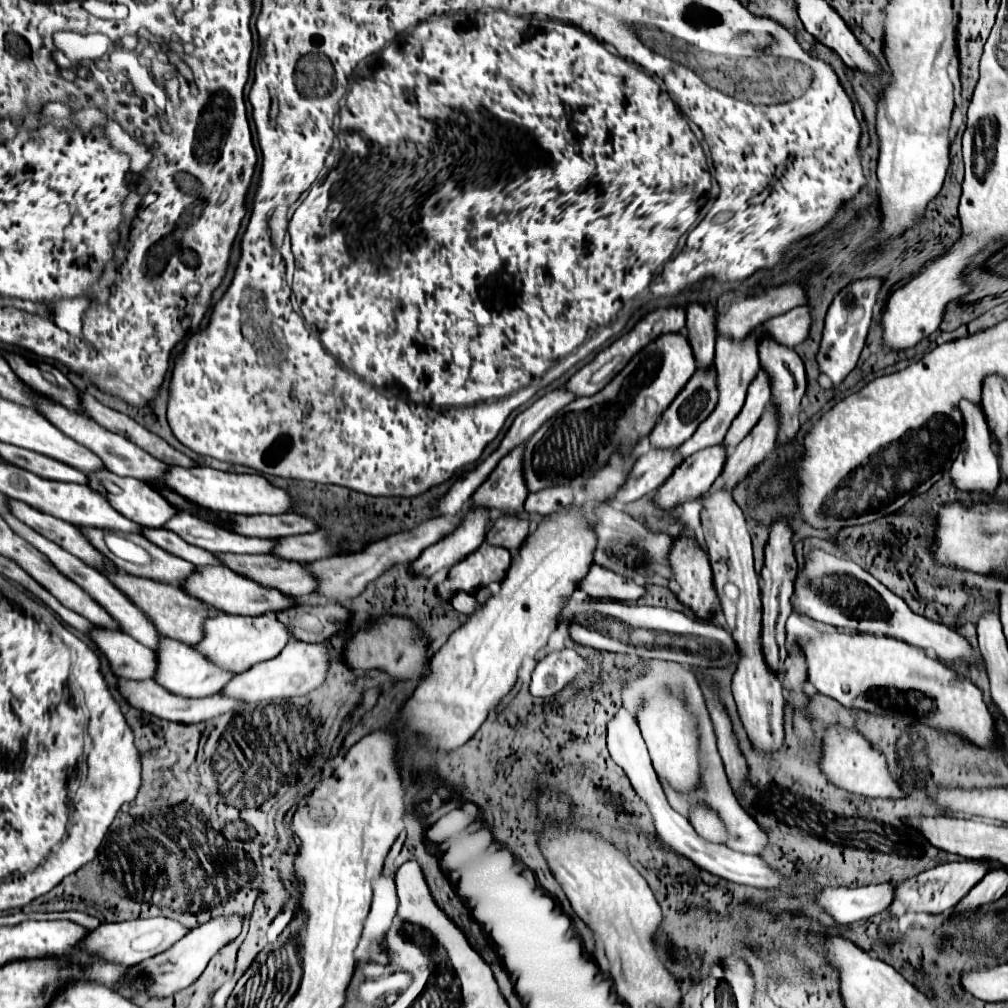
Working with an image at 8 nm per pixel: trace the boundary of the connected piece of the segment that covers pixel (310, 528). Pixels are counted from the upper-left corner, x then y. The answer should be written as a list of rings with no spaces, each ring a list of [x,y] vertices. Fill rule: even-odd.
[[[281,513],[281,515],[231,515],[233,527],[229,531],[235,531],[245,537],[261,537],[261,539],[279,539],[279,537],[289,537],[289,535],[299,535],[299,533],[313,533],[317,525],[303,515],[293,515],[293,513]]]

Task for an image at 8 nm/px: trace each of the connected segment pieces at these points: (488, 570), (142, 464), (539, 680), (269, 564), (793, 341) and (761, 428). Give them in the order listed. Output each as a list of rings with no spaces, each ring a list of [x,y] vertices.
[[[485,547],[467,555],[463,561],[451,567],[451,573],[443,583],[437,585],[441,599],[451,599],[455,591],[473,593],[479,587],[487,587],[491,581],[501,581],[507,567],[511,565],[511,555],[503,547]]]
[[[37,395],[37,403],[41,403],[41,415],[47,417],[57,429],[61,429],[67,437],[75,439],[77,443],[85,445],[87,449],[91,449],[93,453],[99,455],[99,459],[105,463],[105,467],[111,473],[117,473],[121,477],[137,477],[141,481],[149,481],[149,479],[157,479],[161,477],[169,465],[165,465],[159,459],[153,459],[149,453],[145,453],[141,447],[137,447],[135,443],[131,443],[129,439],[125,439],[123,435],[117,435],[105,427],[101,427],[99,423],[95,423],[93,419],[89,419],[87,415],[73,415],[73,411],[65,411],[65,407],[61,407],[61,403],[53,403],[53,399],[45,399],[45,395]]]
[[[573,649],[549,653],[537,663],[533,671],[531,695],[551,697],[557,691],[561,691],[565,685],[573,683],[585,669],[587,669],[585,659],[577,655]]]
[[[213,553],[221,557],[221,565],[231,567],[239,575],[249,575],[255,583],[265,587],[277,587],[293,599],[303,599],[311,595],[317,581],[305,571],[303,563],[285,561],[273,555],[235,555],[235,553]]]
[[[803,305],[803,307],[795,307],[795,309],[787,311],[785,315],[769,319],[761,327],[757,327],[753,333],[755,333],[757,339],[761,339],[765,333],[769,333],[781,345],[797,347],[797,345],[801,345],[809,337],[811,323],[813,323],[811,307]]]
[[[773,405],[765,409],[759,423],[749,431],[749,435],[733,449],[729,451],[725,469],[721,473],[723,483],[733,489],[751,467],[761,463],[769,451],[775,449],[777,443],[777,411],[773,411]]]

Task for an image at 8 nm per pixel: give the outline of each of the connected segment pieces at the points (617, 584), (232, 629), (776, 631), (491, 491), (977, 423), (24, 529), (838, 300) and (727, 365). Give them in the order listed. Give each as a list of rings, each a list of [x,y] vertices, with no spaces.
[[[593,565],[587,577],[579,583],[579,589],[583,589],[593,599],[617,599],[617,601],[637,601],[647,595],[645,585],[637,585],[631,579],[625,579],[623,575],[617,575],[615,571],[609,571],[601,565]]]
[[[217,613],[215,617],[209,617],[205,621],[205,639],[201,643],[195,643],[201,651],[201,655],[207,655],[211,663],[217,663],[223,671],[243,673],[245,669],[251,669],[255,663],[273,659],[281,653],[281,649],[291,639],[287,627],[275,619],[273,613],[263,613],[257,617],[243,617],[243,615],[227,615]]]
[[[779,521],[773,525],[769,533],[769,543],[765,547],[765,567],[761,571],[761,595],[763,595],[763,651],[765,659],[771,665],[773,671],[779,671],[781,661],[787,657],[785,647],[785,621],[791,615],[791,595],[793,595],[793,579],[797,575],[797,561],[793,555],[793,543],[791,543],[791,529],[787,523]]]
[[[517,445],[499,461],[487,481],[473,493],[471,505],[499,509],[503,513],[517,513],[523,509],[523,503],[529,495],[529,489],[525,489],[525,477],[521,475],[523,449],[523,445]]]
[[[961,399],[961,413],[965,415],[965,439],[961,443],[961,451],[957,459],[953,461],[951,479],[961,491],[991,493],[999,485],[999,463],[997,463],[997,455],[991,449],[991,435],[985,423],[985,413],[981,411],[981,407],[977,407],[977,403],[969,403],[967,399]]]
[[[9,513],[9,515],[1,515],[1,517],[5,519],[5,523],[9,523],[9,527],[13,527],[13,531],[17,531],[17,535],[23,535],[23,539],[25,539],[27,543],[33,543],[33,547],[37,547],[37,551],[41,551],[41,553],[49,559],[49,563],[53,563],[53,567],[57,567],[57,571],[61,571],[63,575],[67,575],[67,579],[73,579],[73,583],[77,583],[93,601],[97,601],[109,615],[113,615],[113,619],[117,619],[119,627],[121,627],[125,633],[129,633],[129,635],[131,635],[133,639],[137,639],[141,645],[151,647],[151,649],[157,649],[157,643],[159,643],[161,635],[157,633],[157,629],[153,627],[153,623],[151,623],[119,589],[115,589],[115,587],[111,585],[111,581],[109,581],[105,575],[101,575],[97,569],[89,567],[87,563],[83,563],[83,561],[77,559],[75,555],[67,553],[65,549],[57,547],[55,543],[51,543],[49,539],[45,539],[43,535],[39,535],[37,531],[33,531],[31,527],[27,527],[25,523],[21,523],[21,521],[19,521],[17,517],[13,517],[11,513]]]
[[[881,279],[855,281],[835,295],[827,311],[825,331],[823,331],[823,341],[821,341],[821,351],[817,355],[817,361],[819,361],[821,373],[825,373],[833,381],[833,385],[839,385],[853,371],[861,355],[869,325],[871,325],[871,311],[873,311],[879,289],[881,289]]]
[[[749,333],[741,341],[733,341],[733,339],[725,339],[725,335],[717,335],[713,363],[715,363],[715,369],[717,369],[719,403],[717,403],[715,411],[697,427],[697,431],[679,447],[679,453],[683,457],[689,457],[689,455],[697,453],[699,449],[721,443],[721,439],[725,439],[725,431],[729,429],[733,419],[739,415],[739,411],[743,407],[743,401],[745,401],[747,387],[757,377],[757,371],[759,371],[759,355],[757,355],[757,343],[753,343],[753,333]]]

